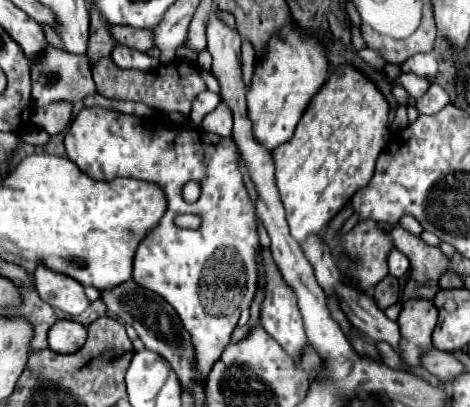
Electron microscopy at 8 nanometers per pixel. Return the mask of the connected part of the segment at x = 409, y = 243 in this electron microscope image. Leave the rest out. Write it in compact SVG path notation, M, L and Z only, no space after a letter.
M395 225L395 229L391 231L391 237L393 237L393 245L403 255L407 255L407 259L411 263L409 281L403 289L401 301L433 299L435 293L439 291L439 287L437 287L439 275L447 271L449 257L445 257L439 247L431 247L431 245L423 243L417 235L409 233L401 225Z

